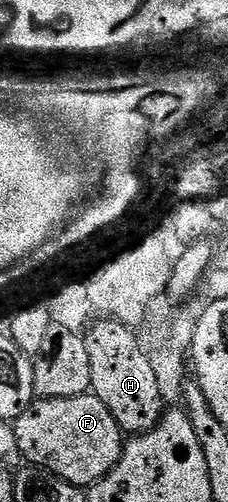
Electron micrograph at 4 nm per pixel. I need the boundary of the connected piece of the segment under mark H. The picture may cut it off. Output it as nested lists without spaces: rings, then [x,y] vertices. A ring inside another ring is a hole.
[[[101,317],[84,334],[86,352],[90,352],[90,380],[96,398],[110,408],[110,416],[125,435],[145,434],[156,428],[166,413],[166,400],[158,389],[154,368],[150,368],[148,350],[140,343],[133,327],[117,318]]]

